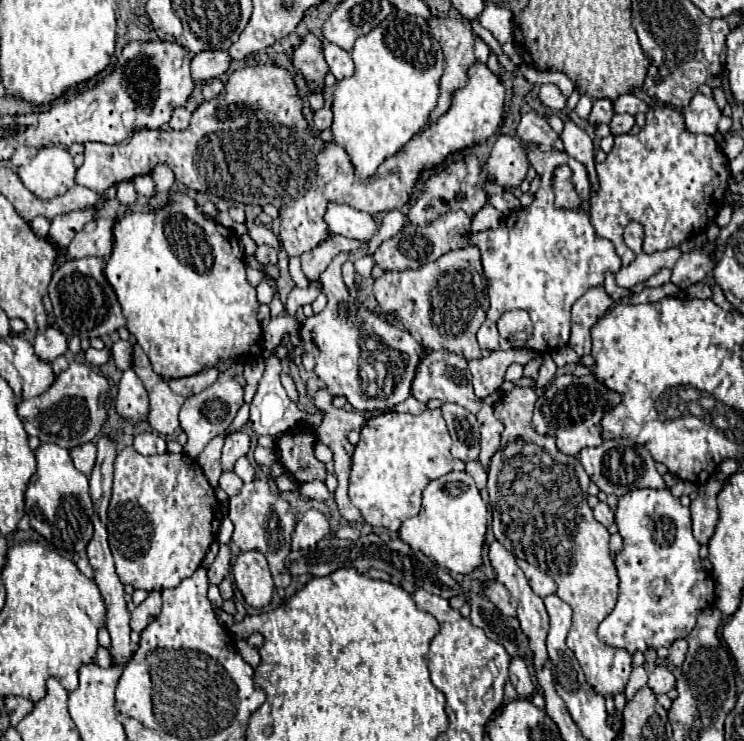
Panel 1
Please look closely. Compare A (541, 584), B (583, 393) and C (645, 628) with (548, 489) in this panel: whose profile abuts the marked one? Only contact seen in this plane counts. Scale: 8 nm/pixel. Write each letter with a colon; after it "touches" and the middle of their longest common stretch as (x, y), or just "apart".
A: touches (540, 571)
B: touches (547, 434)
C: touches (611, 612)

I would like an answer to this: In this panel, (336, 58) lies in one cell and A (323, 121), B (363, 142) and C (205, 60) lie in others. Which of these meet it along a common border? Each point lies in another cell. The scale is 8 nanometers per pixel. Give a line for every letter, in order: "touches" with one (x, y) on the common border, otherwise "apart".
A: apart
B: touches (353, 70)
C: apart

